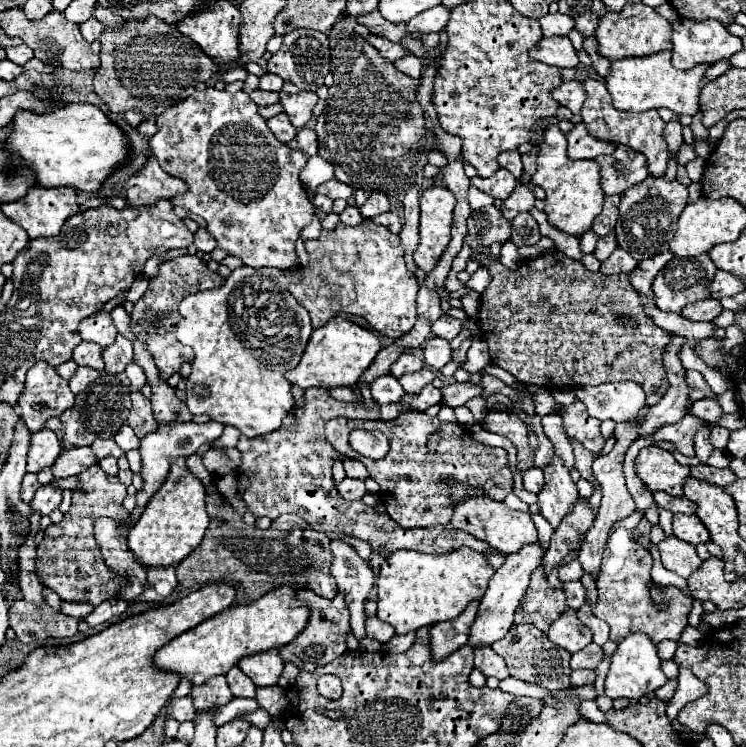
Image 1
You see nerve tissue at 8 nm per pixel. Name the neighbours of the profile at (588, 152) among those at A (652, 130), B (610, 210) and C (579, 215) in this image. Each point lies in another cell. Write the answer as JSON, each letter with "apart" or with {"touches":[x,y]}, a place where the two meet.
{"A":{"touches":[596,137]},"B":"apart","C":{"touches":[570,157]}}

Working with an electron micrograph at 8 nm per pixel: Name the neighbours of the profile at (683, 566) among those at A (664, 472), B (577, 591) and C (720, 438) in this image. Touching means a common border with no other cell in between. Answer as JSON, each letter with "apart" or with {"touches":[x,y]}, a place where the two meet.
{"A":"apart","B":"apart","C":"apart"}

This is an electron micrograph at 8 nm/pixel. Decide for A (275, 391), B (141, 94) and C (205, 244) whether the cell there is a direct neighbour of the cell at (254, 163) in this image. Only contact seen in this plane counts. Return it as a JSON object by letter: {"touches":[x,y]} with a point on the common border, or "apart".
{"A":{"touches":[268,268]},"B":{"touches":[176,102]},"C":{"touches":[212,236]}}

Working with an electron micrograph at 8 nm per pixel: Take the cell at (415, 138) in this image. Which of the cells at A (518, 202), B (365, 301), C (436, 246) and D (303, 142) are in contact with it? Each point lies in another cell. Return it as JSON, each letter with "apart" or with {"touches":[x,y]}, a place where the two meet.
{"A":"apart","B":{"touches":[404,257]},"C":{"touches":[418,228]},"D":{"touches":[317,140]}}

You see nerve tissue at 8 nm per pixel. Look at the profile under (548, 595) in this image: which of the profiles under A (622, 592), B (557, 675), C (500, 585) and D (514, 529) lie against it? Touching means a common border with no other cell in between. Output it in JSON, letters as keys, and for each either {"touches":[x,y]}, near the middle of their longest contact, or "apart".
{"A":"apart","B":{"touches":[531,625]},"C":{"touches":[517,606]},"D":"apart"}

